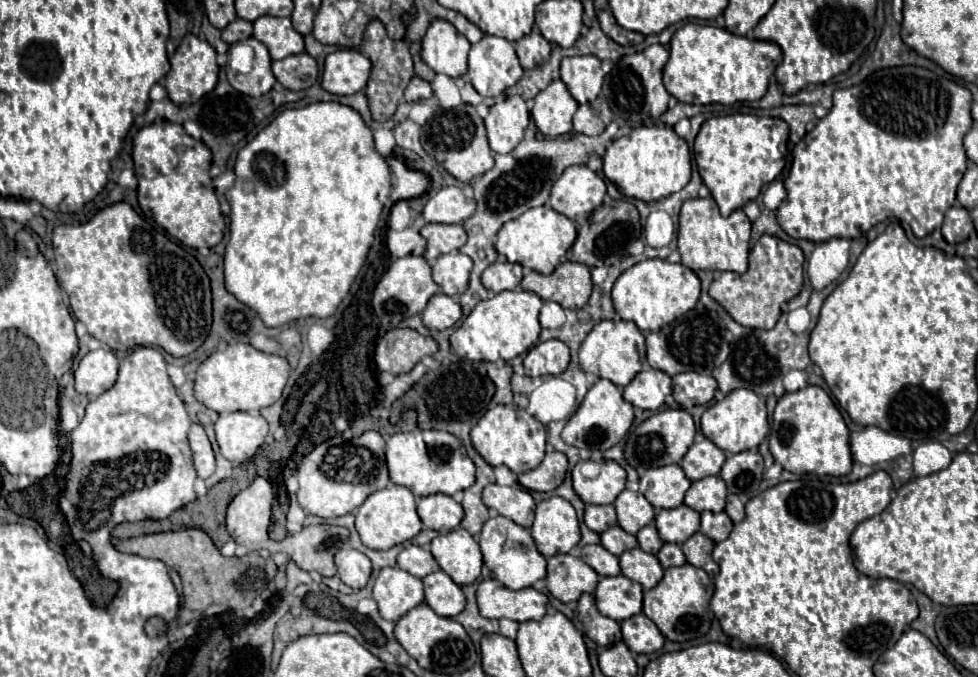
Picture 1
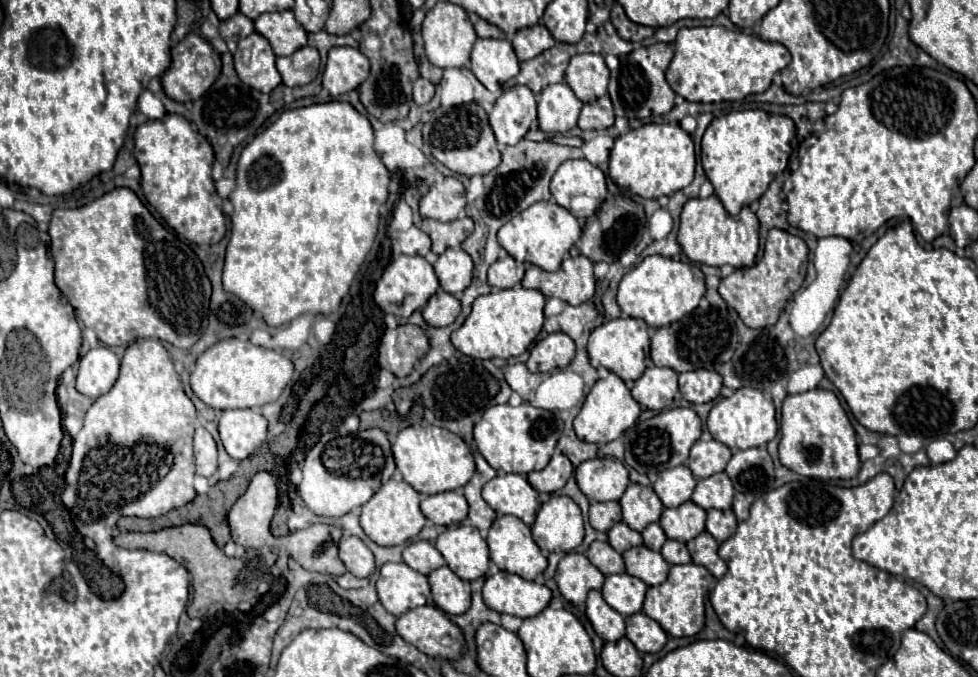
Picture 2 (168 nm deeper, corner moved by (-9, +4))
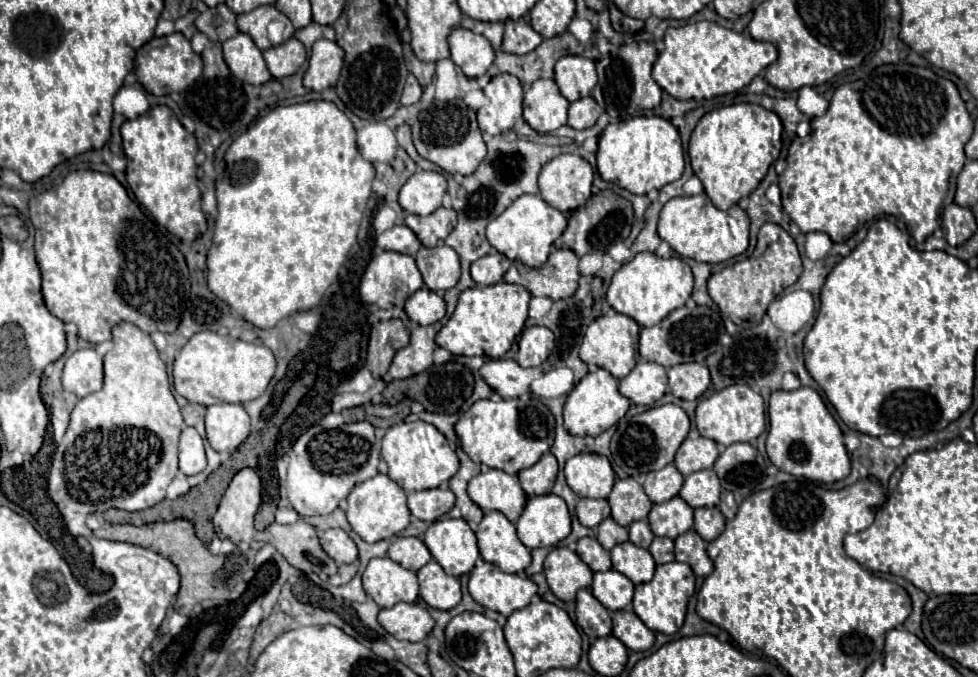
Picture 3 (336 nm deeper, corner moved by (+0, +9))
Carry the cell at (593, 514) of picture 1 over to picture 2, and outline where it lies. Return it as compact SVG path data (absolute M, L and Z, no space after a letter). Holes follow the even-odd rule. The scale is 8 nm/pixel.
M617 501L591 503L589 523L597 531L609 531L615 523L621 521L621 505Z

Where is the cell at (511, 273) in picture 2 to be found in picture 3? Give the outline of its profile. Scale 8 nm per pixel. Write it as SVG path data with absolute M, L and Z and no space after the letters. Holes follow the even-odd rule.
M490 252L482 258L478 258L470 266L470 274L478 286L492 286L492 284L502 282L502 276L508 268L510 268L510 260L504 254Z

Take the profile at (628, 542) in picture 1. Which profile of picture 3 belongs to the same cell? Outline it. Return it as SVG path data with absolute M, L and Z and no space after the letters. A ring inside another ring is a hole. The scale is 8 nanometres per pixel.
M612 518L602 520L602 522L598 524L598 528L596 528L596 534L598 534L598 542L600 542L606 550L610 550L610 548L614 548L616 544L628 540L628 530L626 530L624 526L618 526Z

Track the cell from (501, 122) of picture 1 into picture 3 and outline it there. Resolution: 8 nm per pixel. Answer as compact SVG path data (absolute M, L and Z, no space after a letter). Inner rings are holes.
M512 74L494 76L484 88L486 104L478 110L480 130L488 134L502 134L514 126L522 116L522 86Z

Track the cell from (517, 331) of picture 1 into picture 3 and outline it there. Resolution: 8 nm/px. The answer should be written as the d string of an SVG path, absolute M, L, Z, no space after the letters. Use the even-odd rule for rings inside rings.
M498 282L494 286L464 290L458 298L454 314L436 334L436 344L456 356L500 358L510 350L514 338L522 332L528 318L528 304L530 292L526 288L520 288L518 284Z

